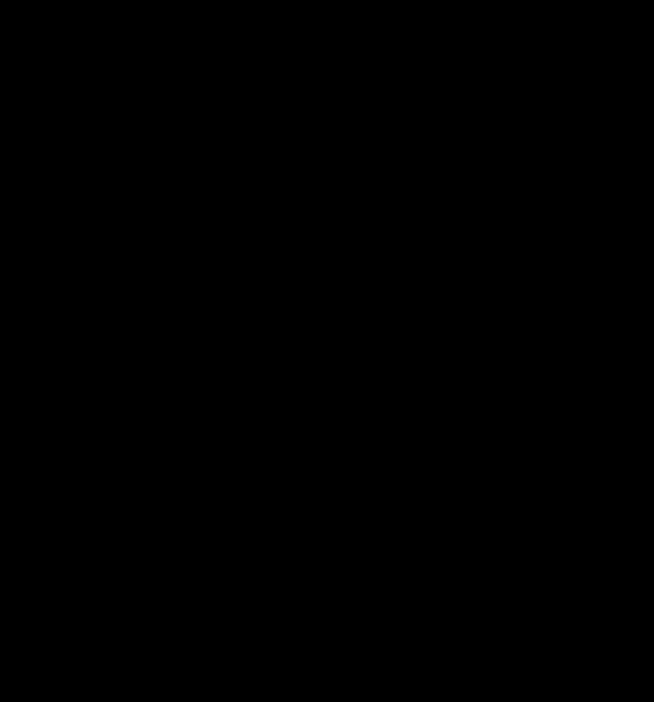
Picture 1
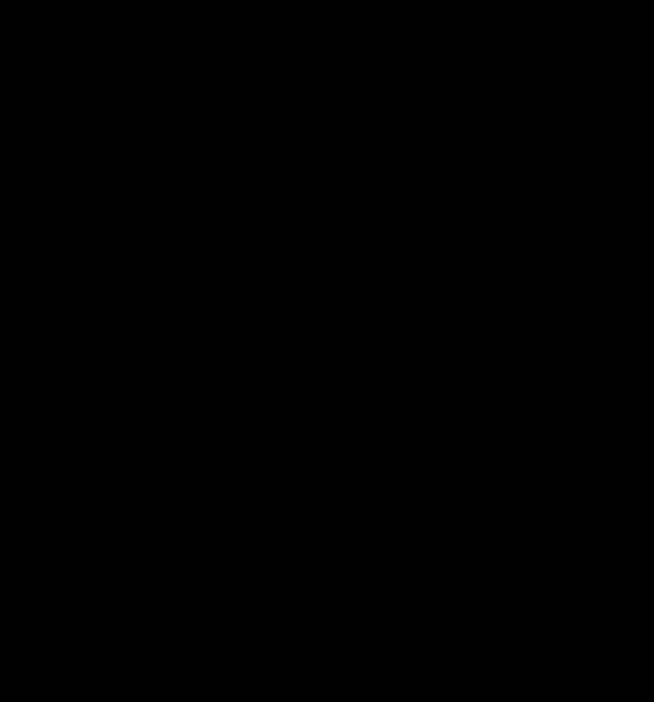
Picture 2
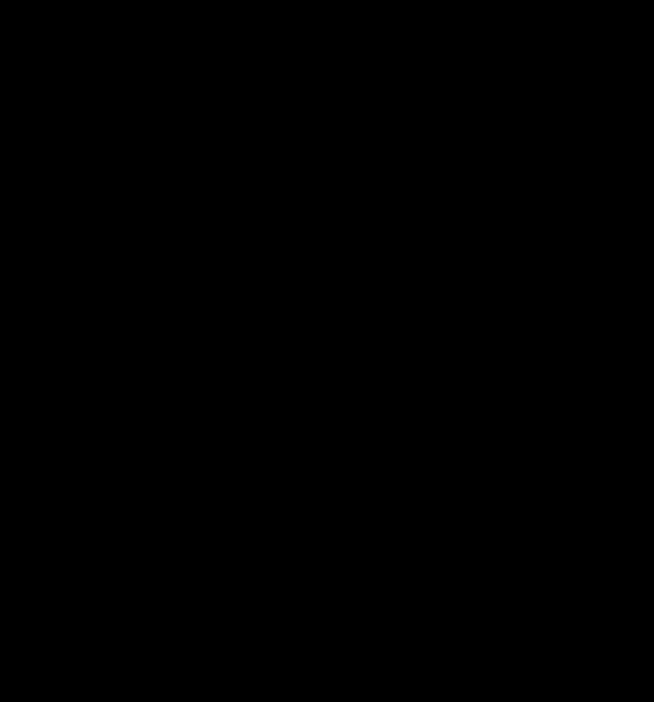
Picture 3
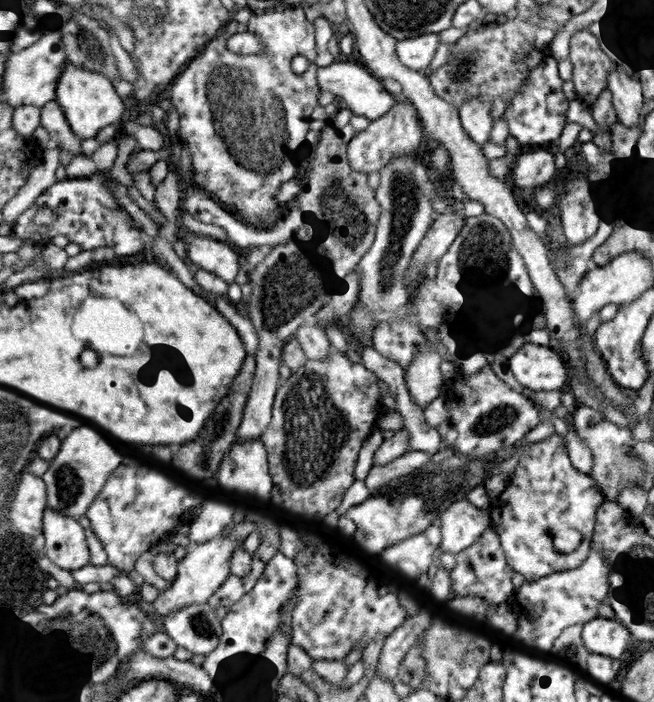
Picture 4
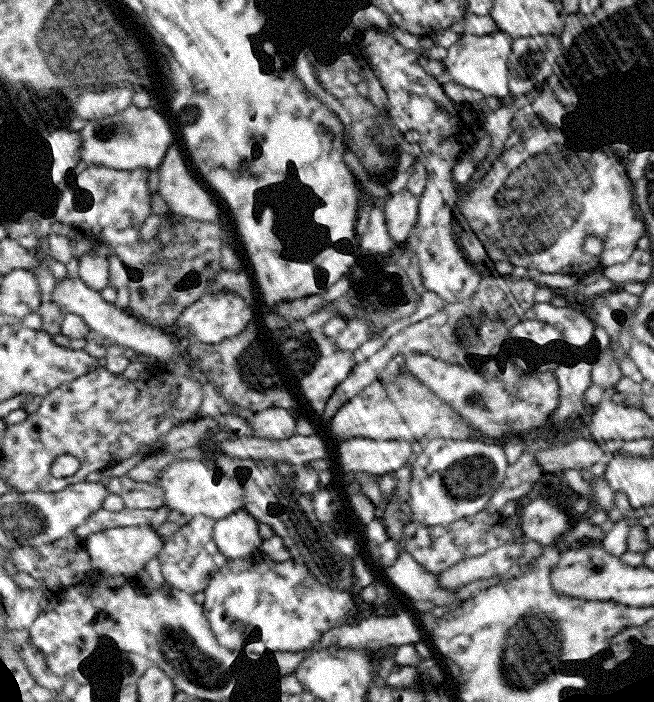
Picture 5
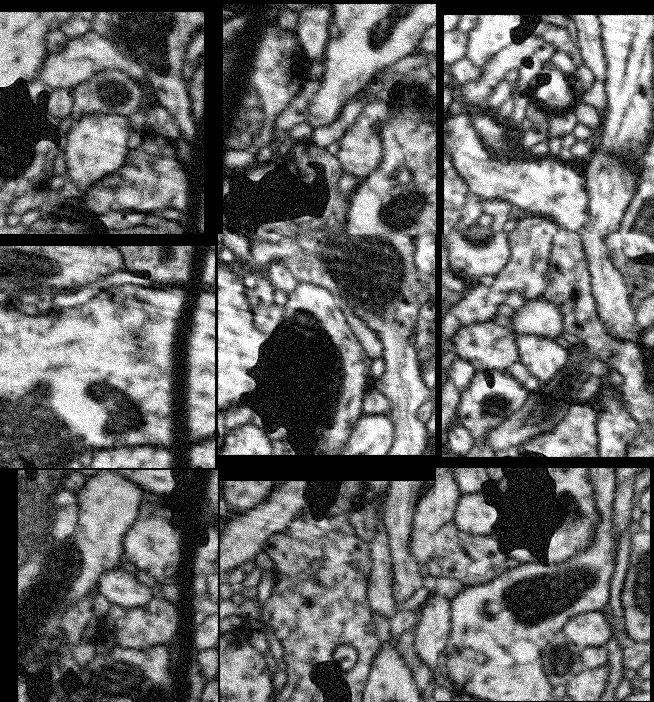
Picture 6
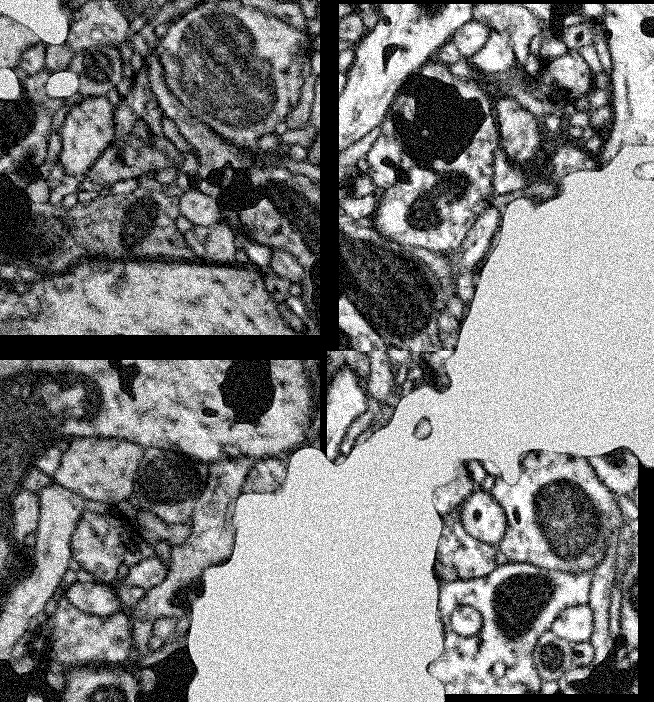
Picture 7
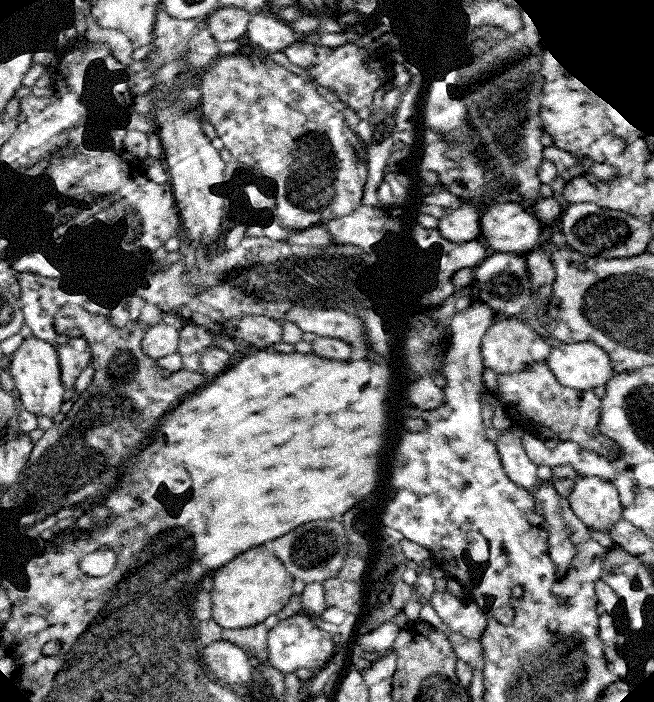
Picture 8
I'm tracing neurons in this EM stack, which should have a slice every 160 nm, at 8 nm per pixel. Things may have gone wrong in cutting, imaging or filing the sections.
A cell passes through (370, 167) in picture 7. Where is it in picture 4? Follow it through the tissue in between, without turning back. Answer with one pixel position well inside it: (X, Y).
(398, 131)

